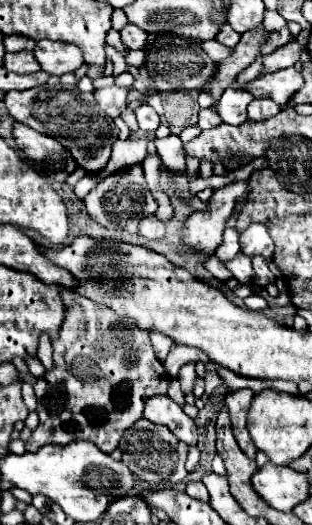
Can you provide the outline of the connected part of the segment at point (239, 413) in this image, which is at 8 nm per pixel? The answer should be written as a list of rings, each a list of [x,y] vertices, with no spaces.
[[[236,390],[236,392],[230,392],[226,394],[224,398],[224,404],[228,406],[228,414],[230,414],[230,424],[232,424],[232,432],[234,432],[234,438],[238,440],[242,452],[254,460],[256,456],[256,446],[252,446],[252,438],[246,430],[246,414],[248,414],[248,406],[254,398],[254,392],[252,390]]]

